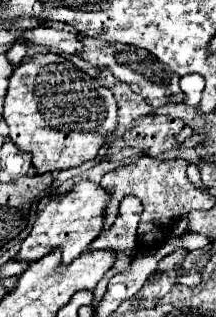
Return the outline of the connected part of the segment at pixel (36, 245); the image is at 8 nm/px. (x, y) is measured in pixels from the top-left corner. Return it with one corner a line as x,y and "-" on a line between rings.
79,181
75,187
65,195
49,195
39,203
39,217
31,231
31,235
23,241
17,259
23,261
37,261
51,253
51,249
63,251
63,263
71,263
79,257
89,245
99,237
105,219
105,207
111,199
111,193
93,181

